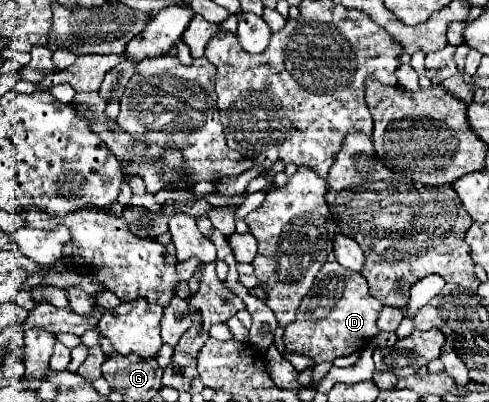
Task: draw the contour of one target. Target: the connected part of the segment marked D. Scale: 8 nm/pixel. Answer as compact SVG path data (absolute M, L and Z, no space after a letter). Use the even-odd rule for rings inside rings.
M363 274L357 278L325 278L315 280L311 292L303 298L295 322L285 328L285 350L291 354L301 354L313 360L313 364L331 362L337 356L349 356L363 350L371 338L379 332L377 318L383 304L371 296L369 284Z

